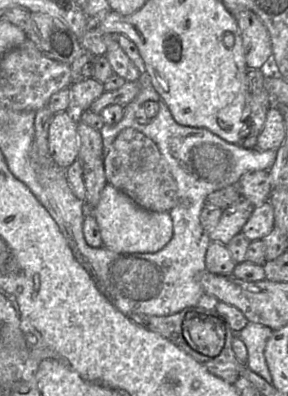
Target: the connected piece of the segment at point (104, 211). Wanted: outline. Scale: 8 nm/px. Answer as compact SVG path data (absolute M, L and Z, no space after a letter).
M109 183L102 189L92 216L97 221L102 245L116 253L155 253L170 241L173 234L173 223L168 212L146 211Z

